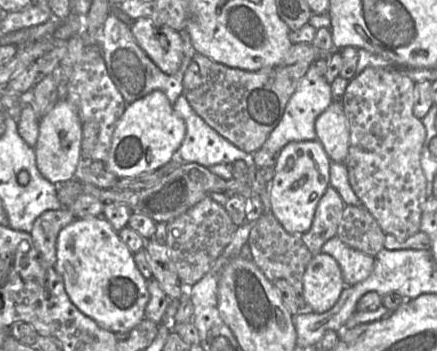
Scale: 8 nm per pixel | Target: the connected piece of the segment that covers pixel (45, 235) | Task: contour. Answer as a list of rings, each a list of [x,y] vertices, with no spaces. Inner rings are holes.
[[[63,207],[46,211],[35,220],[30,235],[43,260],[49,265],[56,263],[56,243],[60,231],[74,220],[76,217]]]

